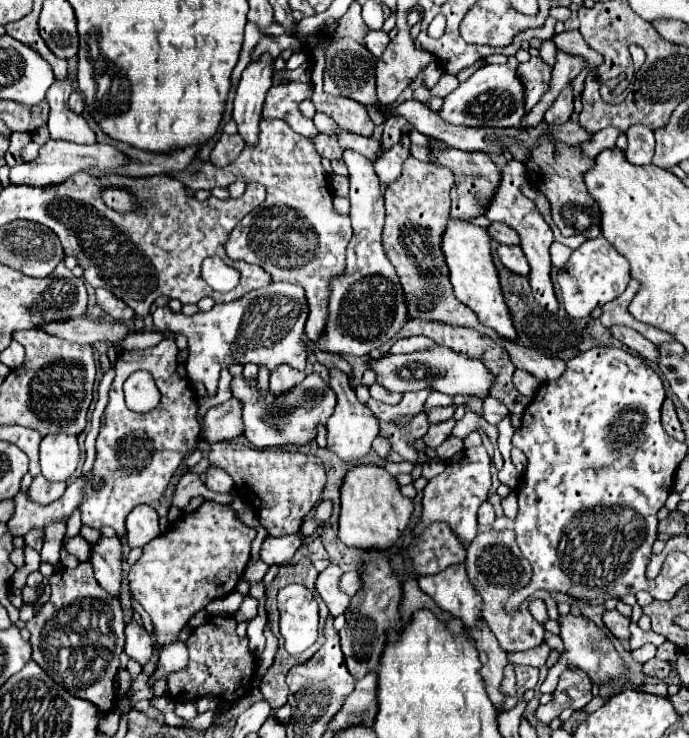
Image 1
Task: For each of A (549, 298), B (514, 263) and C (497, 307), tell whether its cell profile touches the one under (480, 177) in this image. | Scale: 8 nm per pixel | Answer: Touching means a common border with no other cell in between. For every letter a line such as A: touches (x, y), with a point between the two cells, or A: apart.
A: touches (494, 192)
B: apart
C: touches (458, 219)

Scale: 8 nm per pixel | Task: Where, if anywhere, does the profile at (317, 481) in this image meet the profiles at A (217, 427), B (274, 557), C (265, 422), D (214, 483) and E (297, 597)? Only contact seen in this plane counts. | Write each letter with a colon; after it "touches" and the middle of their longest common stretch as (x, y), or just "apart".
A: touches (225, 440)
B: touches (282, 535)
C: touches (254, 446)
D: touches (226, 473)
E: apart

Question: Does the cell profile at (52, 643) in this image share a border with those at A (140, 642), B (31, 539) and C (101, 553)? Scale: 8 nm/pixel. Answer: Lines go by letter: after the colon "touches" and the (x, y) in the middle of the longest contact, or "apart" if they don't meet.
A: touches (125, 638)
B: apart
C: touches (100, 584)

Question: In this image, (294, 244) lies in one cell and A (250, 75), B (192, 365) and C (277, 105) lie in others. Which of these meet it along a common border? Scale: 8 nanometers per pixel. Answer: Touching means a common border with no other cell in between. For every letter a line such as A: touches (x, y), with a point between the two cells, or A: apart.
A: touches (258, 134)
B: touches (305, 298)
C: touches (288, 125)

